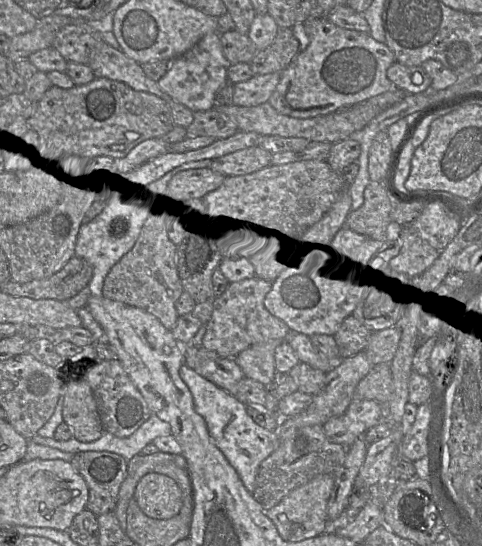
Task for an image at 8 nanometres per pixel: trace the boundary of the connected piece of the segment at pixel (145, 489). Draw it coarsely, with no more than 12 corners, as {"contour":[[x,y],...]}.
{"contour":[[151,472],[133,498],[148,517],[167,520],[182,508],[170,477]]}

